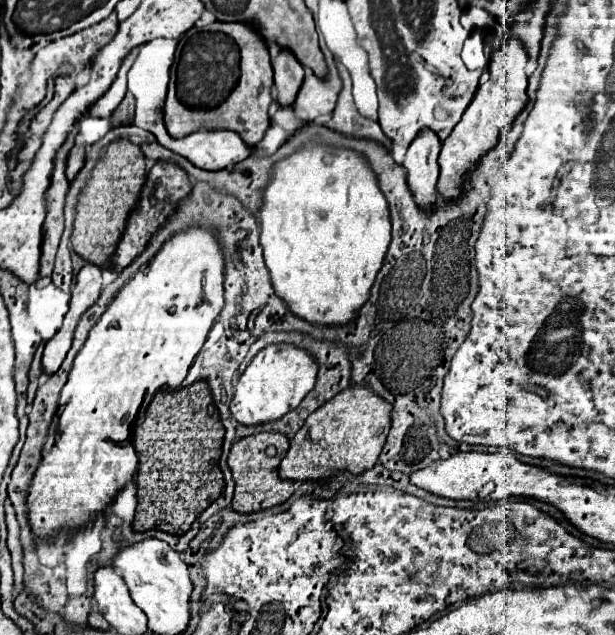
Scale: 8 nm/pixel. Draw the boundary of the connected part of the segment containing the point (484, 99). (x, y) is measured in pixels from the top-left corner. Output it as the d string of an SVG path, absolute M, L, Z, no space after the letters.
M508 37L504 49L494 49L490 67L488 67L488 81L484 81L478 87L470 107L466 109L466 115L462 115L462 121L458 123L458 127L454 127L450 137L442 143L442 151L440 151L440 159L438 159L438 163L440 163L438 189L444 199L456 199L460 195L462 175L488 149L492 149L500 143L502 133L510 129L514 117L524 109L524 105L528 101L528 97L526 97L528 77L524 71L526 61L528 61L528 53L526 53L524 43L518 37Z

